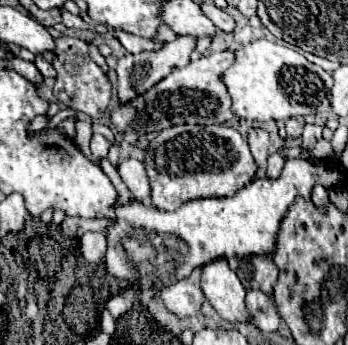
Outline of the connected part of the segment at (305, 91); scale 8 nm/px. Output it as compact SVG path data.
M254 40L246 46L234 48L234 64L220 76L232 98L232 112L244 120L288 120L294 116L316 114L318 106L328 100L326 78L320 76L312 62L308 62L294 48L270 42Z

